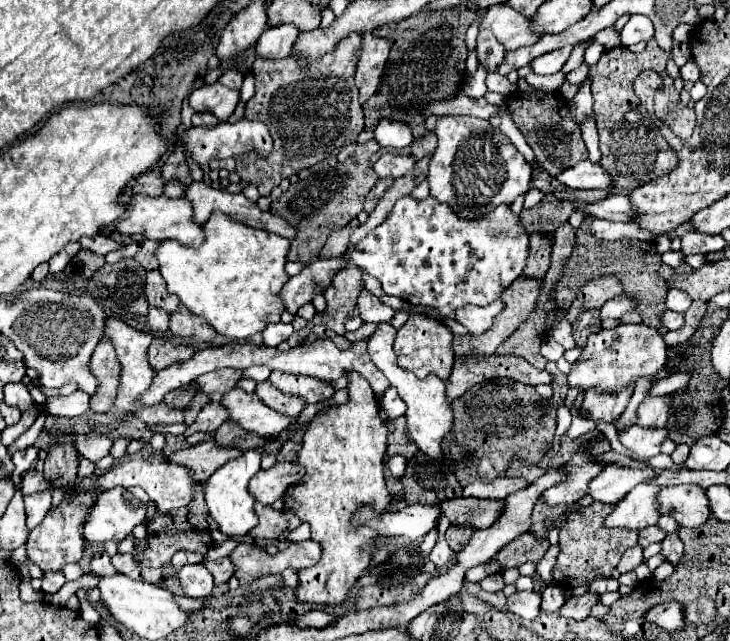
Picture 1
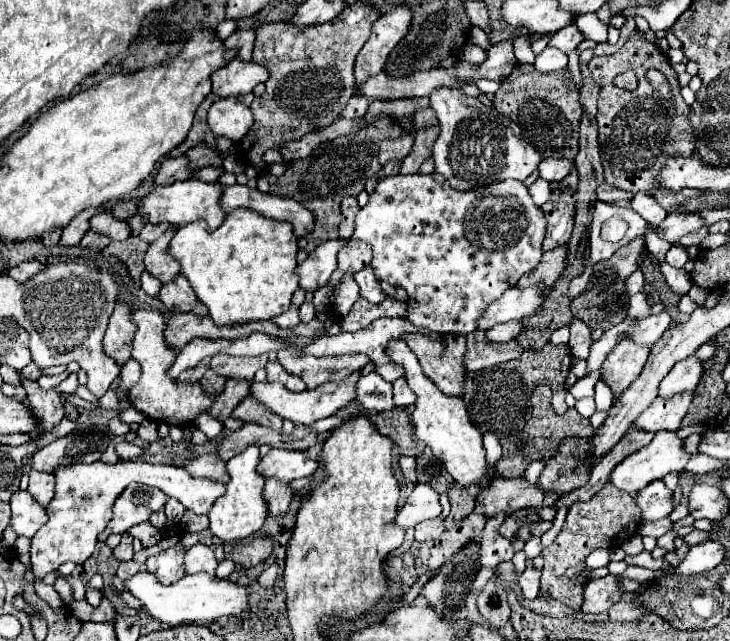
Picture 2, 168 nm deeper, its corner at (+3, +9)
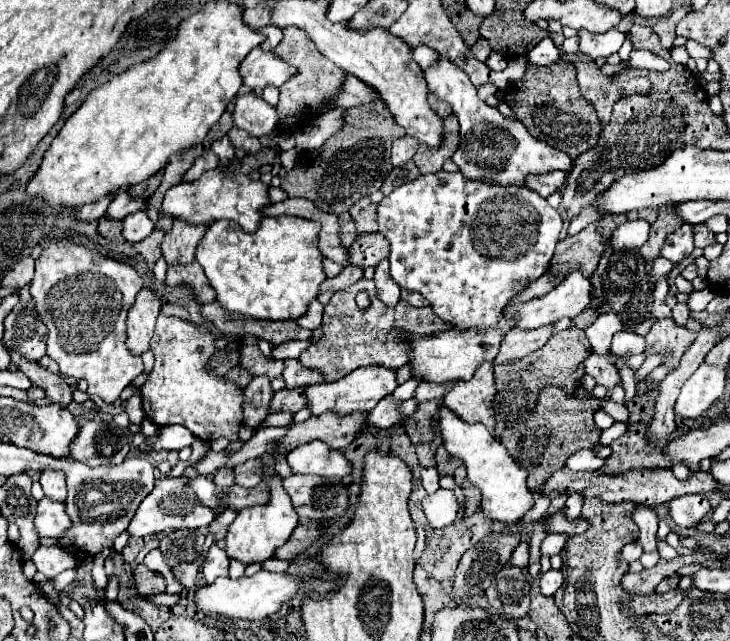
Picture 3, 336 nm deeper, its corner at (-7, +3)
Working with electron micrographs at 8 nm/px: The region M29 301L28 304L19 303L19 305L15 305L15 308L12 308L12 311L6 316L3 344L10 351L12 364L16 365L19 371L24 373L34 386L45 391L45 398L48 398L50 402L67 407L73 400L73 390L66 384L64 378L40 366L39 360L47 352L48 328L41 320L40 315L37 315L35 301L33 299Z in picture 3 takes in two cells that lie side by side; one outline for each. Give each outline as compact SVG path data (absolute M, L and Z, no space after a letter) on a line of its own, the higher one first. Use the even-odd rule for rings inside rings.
M35 301L15 305L4 320L3 344L9 351L18 351L21 357L39 362L47 352L48 328L37 315Z
M10 351L10 356L12 364L16 365L34 386L42 388L45 391L45 398L48 398L50 402L62 404L64 407L71 403L73 390L66 384L64 378L40 366L39 362L33 363L21 357L18 351Z

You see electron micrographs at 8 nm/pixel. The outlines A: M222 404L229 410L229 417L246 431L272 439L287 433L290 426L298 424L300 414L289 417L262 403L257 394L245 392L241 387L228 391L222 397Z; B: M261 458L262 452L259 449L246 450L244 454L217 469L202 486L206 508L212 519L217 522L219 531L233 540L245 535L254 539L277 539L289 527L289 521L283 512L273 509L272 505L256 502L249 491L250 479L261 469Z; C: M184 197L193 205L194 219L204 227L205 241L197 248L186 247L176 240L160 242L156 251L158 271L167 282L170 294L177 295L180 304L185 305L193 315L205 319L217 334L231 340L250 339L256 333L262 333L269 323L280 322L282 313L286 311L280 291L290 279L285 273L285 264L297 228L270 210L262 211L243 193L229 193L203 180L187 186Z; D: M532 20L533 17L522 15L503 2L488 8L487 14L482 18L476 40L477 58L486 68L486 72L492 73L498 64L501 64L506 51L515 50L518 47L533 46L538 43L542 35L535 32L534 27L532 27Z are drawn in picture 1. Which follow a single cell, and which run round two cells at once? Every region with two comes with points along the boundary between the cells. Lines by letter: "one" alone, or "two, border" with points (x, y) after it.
A: one
B: two, border (255, 501), (253, 507), (257, 523), (248, 534)
C: two, border (202, 224), (217, 210), (220, 210), (242, 222), (256, 228), (269, 230), (290, 240)
D: two, border (480, 29), (487, 28), (506, 50)

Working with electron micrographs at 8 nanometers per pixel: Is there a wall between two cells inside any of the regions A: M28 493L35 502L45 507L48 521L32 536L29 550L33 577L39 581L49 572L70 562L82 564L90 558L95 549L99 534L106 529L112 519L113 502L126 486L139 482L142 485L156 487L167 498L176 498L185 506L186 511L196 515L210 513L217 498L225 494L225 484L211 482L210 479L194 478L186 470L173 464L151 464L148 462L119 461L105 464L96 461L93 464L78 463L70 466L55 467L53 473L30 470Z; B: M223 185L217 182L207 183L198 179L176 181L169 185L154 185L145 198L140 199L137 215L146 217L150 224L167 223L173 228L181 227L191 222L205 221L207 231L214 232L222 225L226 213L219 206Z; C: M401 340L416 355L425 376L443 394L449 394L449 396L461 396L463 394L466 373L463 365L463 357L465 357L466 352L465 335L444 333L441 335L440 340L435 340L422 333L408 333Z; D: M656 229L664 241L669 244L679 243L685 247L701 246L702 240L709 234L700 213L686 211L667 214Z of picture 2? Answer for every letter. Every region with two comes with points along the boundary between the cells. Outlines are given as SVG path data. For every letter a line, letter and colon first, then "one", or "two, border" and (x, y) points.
A: two, border (53, 473), (54, 492), (49, 502), (44, 506)
B: one
C: one
D: two, border (704, 227), (699, 227), (694, 231), (685, 233), (678, 242)

